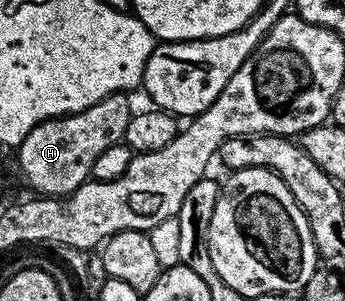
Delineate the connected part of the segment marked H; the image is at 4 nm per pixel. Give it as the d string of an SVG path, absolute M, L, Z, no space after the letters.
M114 92L81 112L71 112L69 116L56 116L53 120L43 120L18 145L20 168L33 188L33 193L44 198L63 198L77 192L84 181L92 176L94 162L111 144L119 144L124 139L126 126L131 122L134 108L128 105L124 92Z

